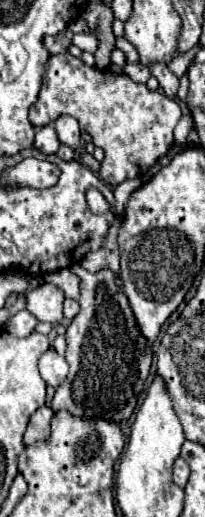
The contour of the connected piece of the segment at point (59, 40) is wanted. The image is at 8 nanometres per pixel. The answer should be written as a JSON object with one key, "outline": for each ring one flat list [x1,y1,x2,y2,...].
{"outline":[[60,33,60,35,54,35,54,37,44,39,44,45,48,47,48,51,52,55,58,55,58,53,68,51,70,43,72,43,72,33]]}

